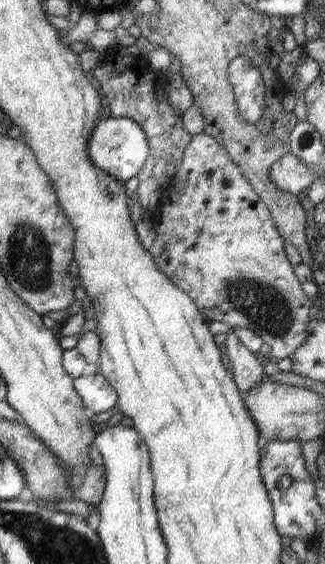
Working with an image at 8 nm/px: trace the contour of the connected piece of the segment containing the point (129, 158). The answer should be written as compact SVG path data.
M102 118L96 122L90 140L88 140L88 157L94 167L106 175L122 182L138 177L149 156L149 143L144 130L132 119Z

